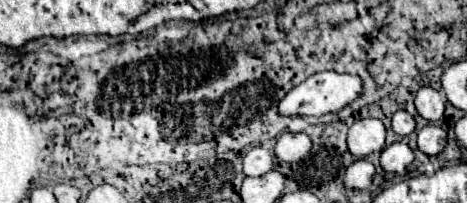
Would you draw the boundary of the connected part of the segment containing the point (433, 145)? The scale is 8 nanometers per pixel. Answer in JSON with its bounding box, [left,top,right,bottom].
[418,124,446,156]

